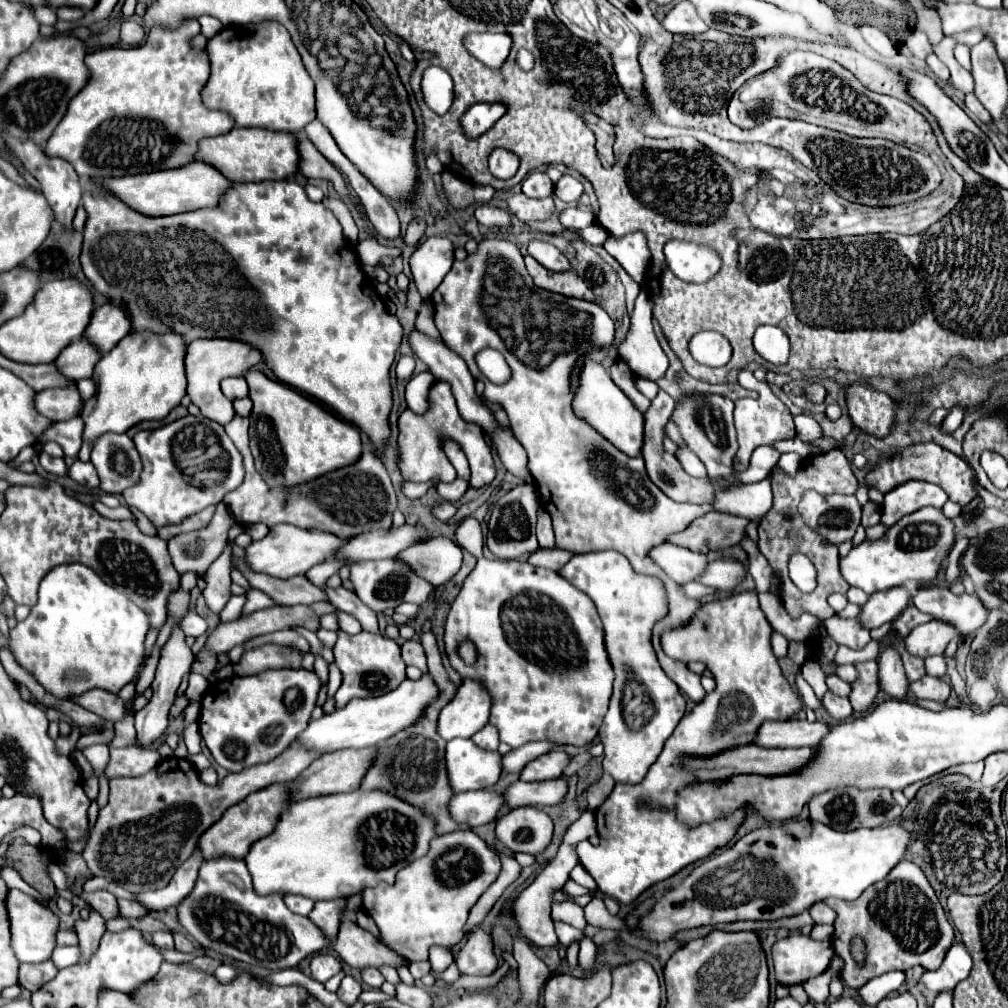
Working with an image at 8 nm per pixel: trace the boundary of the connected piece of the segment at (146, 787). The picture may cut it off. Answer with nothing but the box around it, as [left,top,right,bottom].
[82,744,316,894]

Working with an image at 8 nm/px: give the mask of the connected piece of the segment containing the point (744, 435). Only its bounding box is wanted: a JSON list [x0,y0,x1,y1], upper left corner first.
[733,386,796,472]

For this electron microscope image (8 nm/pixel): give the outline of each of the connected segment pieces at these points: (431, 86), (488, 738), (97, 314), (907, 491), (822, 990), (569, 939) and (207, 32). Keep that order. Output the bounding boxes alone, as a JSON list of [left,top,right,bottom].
[[420,66,454,114],[472,724,498,752],[84,302,130,354],[882,480,948,526],[802,970,832,1002],[554,922,586,946],[198,16,224,38]]

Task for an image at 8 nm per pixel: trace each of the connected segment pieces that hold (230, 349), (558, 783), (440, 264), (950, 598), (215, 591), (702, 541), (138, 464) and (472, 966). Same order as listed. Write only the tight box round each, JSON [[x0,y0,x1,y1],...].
[[184,340,262,424],[504,778,568,806],[410,236,454,300],[912,586,988,636],[202,540,232,614],[668,510,748,554],[92,434,142,494],[454,924,498,976]]

